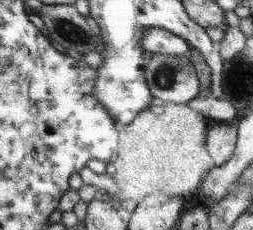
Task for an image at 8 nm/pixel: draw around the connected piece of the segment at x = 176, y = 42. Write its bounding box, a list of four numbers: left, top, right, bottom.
[140,27,190,58]

